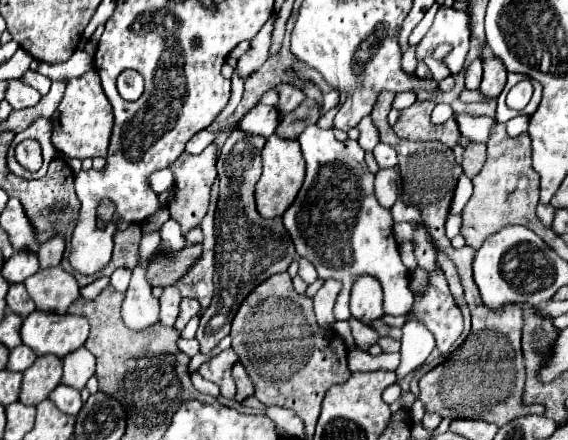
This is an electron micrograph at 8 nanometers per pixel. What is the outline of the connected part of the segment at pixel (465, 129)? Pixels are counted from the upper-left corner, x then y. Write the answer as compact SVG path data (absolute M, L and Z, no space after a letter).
M458 113L454 119L458 123L460 133L466 139L472 137L470 133L486 133L486 137L488 137L490 127L494 125L494 119L492 117L474 117L474 115L466 115L466 113Z

